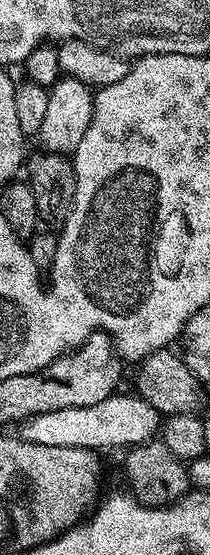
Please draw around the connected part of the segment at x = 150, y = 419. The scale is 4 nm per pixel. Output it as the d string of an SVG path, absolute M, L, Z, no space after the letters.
M115 392L100 404L88 404L84 408L60 408L56 412L44 412L21 423L20 436L32 444L48 444L56 448L80 448L103 452L113 446L129 448L141 442L151 441L159 433L160 415L152 404L148 404L133 393Z

